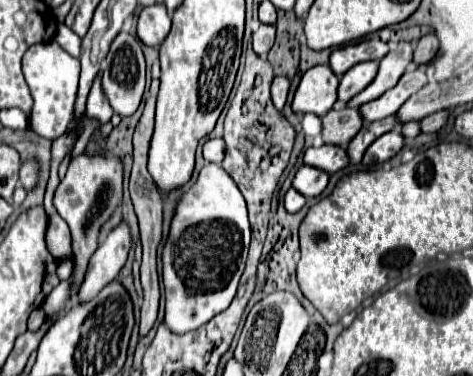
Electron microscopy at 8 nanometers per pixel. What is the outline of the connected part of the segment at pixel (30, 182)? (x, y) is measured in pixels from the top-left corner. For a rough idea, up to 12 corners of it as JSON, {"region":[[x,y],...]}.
{"region":[[22,159],[20,183],[32,191],[38,183],[36,159]]}

